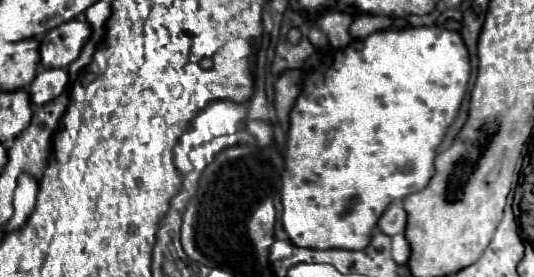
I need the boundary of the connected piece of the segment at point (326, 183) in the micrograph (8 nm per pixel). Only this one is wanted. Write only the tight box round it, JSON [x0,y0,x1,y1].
[282,27,470,251]

